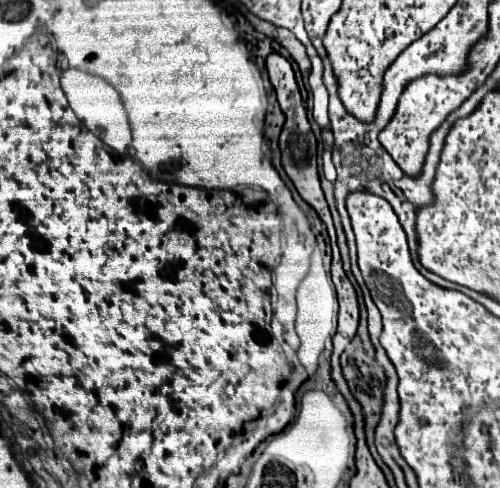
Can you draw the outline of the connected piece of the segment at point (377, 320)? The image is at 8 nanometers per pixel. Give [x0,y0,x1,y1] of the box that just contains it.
[364,293,382,347]

